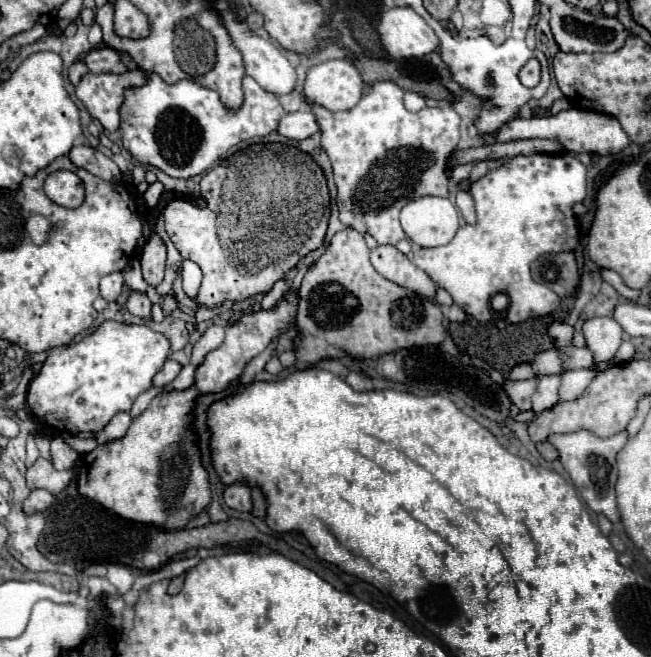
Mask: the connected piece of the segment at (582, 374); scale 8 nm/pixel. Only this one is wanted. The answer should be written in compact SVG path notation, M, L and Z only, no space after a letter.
M570 370L562 374L562 386L560 386L560 402L564 400L576 400L594 378L592 370Z

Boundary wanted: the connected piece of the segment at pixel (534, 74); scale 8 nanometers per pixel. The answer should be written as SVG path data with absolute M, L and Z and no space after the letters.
M530 60L530 62L522 68L520 80L522 80L524 86L530 86L530 88L538 84L538 80L540 80L540 64L538 64L538 60Z

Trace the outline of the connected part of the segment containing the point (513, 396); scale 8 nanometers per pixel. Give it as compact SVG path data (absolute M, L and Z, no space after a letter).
M536 378L530 380L506 380L504 390L518 410L530 410L530 396L536 390Z

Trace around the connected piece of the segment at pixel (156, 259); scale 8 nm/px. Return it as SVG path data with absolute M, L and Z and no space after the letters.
M152 234L152 238L146 242L142 256L140 256L140 262L142 262L142 276L144 276L146 284L158 286L164 278L166 246L156 234Z

